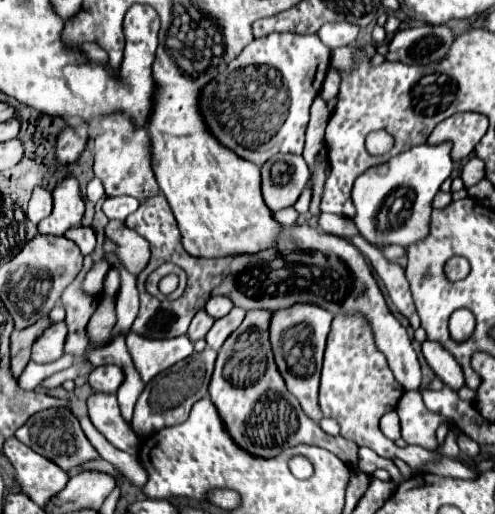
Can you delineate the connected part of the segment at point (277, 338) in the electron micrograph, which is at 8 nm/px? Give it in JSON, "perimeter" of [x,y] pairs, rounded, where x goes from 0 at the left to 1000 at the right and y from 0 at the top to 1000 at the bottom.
{"perimeter":[[[596,589],[596,597],[576,597],[576,601],[552,605],[547,613],[543,663],[552,675],[556,706],[564,714],[568,733],[576,737],[584,765],[600,772],[612,800],[632,819],[653,815],[640,765],[644,765],[644,722],[653,706],[653,679],[657,679],[657,660],[661,660],[669,625],[673,625],[673,613],[648,597],[636,597],[632,589]]]}

